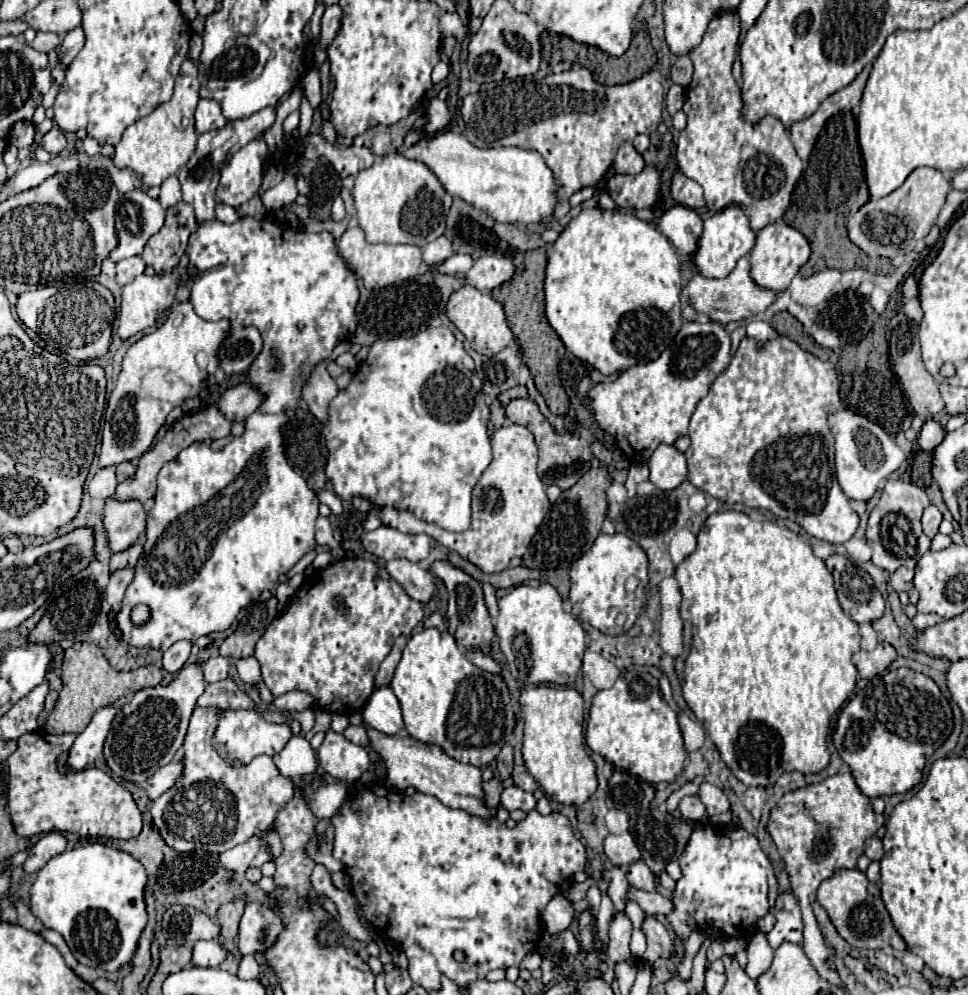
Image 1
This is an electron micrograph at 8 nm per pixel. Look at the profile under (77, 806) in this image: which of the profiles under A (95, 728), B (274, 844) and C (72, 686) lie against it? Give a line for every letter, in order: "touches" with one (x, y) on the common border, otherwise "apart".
A: touches (82, 769)
B: apart
C: touches (57, 733)

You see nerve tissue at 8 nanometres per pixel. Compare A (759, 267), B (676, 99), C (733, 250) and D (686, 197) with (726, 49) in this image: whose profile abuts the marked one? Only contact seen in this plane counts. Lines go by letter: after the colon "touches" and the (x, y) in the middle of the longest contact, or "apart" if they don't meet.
A: touches (770, 223)
B: touches (684, 99)
C: touches (744, 212)
D: touches (698, 184)

